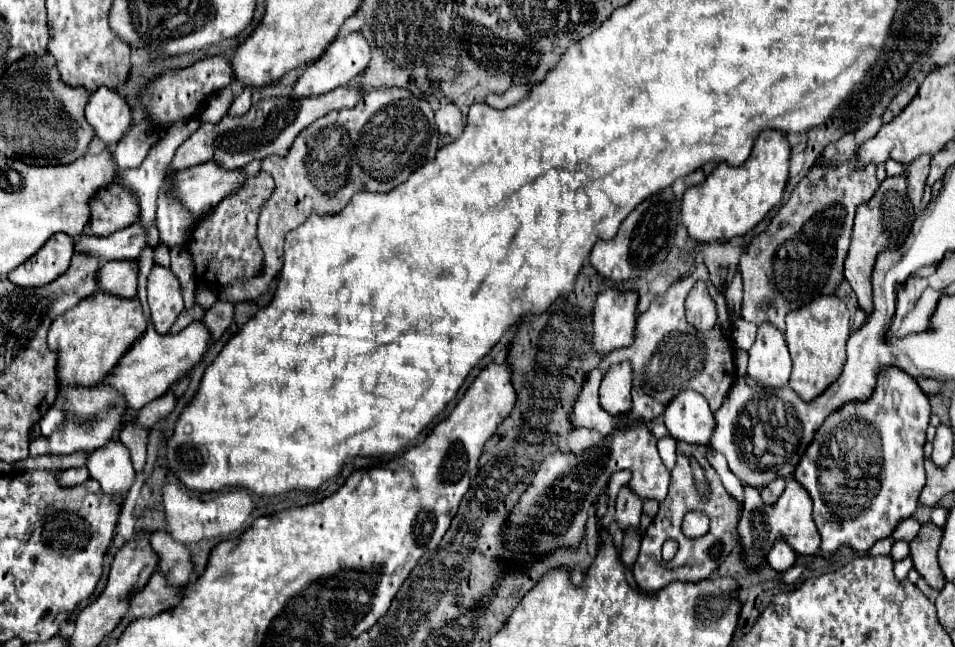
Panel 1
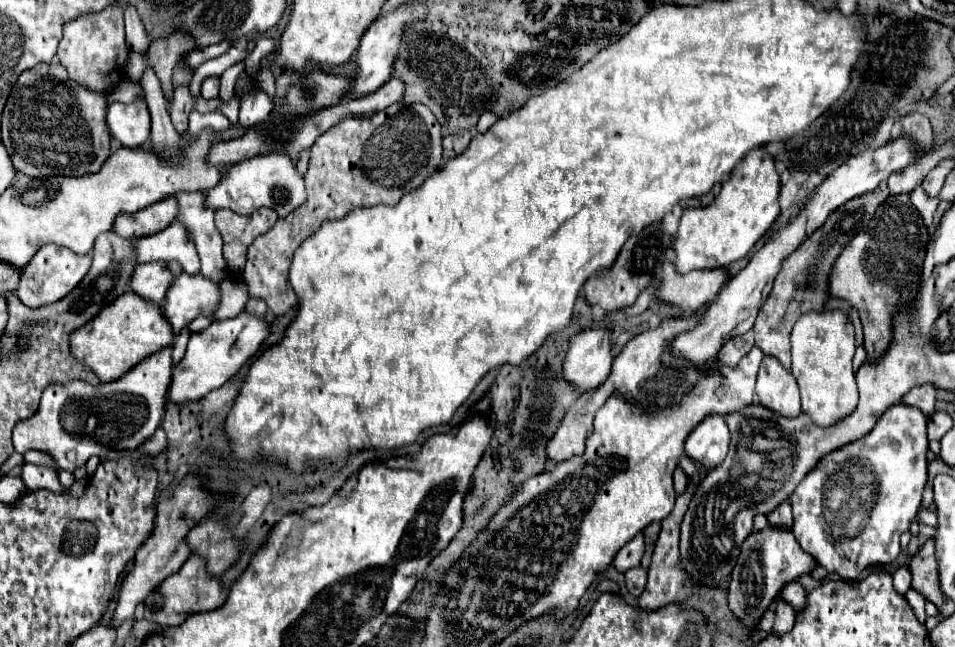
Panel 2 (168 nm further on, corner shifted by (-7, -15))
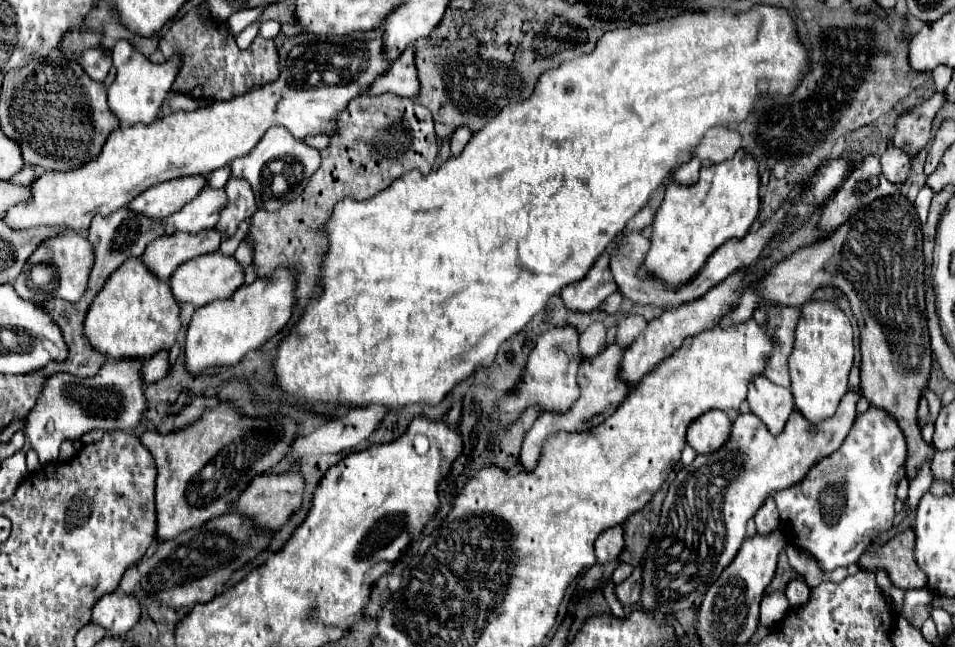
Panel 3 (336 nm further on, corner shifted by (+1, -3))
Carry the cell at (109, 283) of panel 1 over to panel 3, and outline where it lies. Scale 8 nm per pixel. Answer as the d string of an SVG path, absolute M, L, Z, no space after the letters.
M215 229L203 231L199 235L159 237L147 245L145 253L141 255L141 261L157 279L169 281L169 277L181 263L217 251L221 241L223 239L215 235Z

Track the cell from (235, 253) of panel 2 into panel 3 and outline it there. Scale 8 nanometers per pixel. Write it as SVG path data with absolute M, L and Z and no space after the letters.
M229 179L223 189L227 195L227 205L221 209L215 231L225 233L225 239L229 239L237 233L239 225L245 219L251 219L255 215L257 203L251 187L247 187L247 183L239 183L239 179Z

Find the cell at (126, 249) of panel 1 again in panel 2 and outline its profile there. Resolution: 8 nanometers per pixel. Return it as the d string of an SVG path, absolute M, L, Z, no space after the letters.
M173 221L171 227L137 239L137 257L139 263L147 261L179 261L183 271L189 275L199 273L199 255L195 251L195 243L191 243L191 235L183 231L183 225Z

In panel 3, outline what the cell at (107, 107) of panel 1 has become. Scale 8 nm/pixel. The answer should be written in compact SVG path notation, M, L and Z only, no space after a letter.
M119 39L115 43L115 47L111 49L111 57L113 57L113 65L117 69L117 77L115 77L113 85L107 89L109 109L115 113L115 117L119 119L121 125L151 123L151 119L155 119L159 115L159 109L163 105L167 91L173 87L173 81L179 71L181 55L175 53L165 63L155 65L147 57L143 57L141 53L133 51L127 39Z

